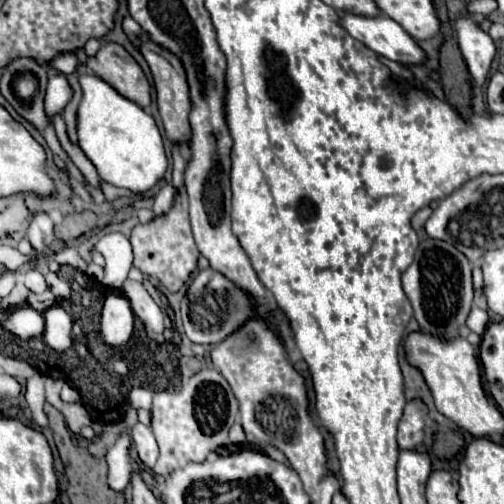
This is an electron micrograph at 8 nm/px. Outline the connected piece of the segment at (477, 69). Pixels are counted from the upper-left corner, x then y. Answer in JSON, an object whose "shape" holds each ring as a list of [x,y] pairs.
{"shape":[[[463,15],[455,23],[455,31],[457,31],[457,43],[467,63],[471,81],[475,85],[483,85],[487,81],[487,73],[495,57],[493,39],[485,31],[481,31],[469,17]]]}

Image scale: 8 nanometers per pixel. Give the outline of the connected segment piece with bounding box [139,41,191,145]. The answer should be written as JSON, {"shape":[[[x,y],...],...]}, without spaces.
{"shape":[[[143,41],[139,51],[145,57],[145,61],[147,61],[149,69],[151,69],[151,75],[153,75],[159,115],[161,115],[167,139],[171,143],[175,143],[175,145],[187,145],[191,141],[191,127],[189,127],[191,99],[189,99],[189,85],[187,85],[187,75],[185,75],[181,59],[175,53],[171,53],[169,49],[165,49],[165,47],[161,47],[161,45],[153,43],[153,41]]]}

